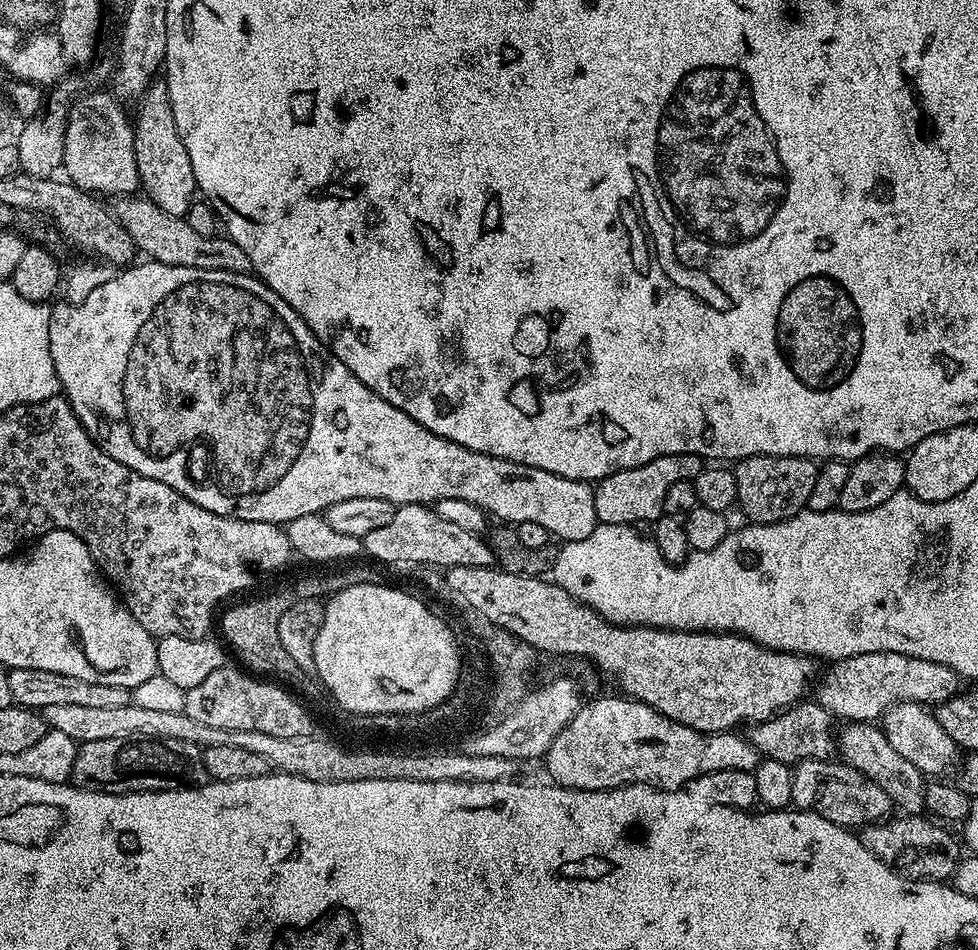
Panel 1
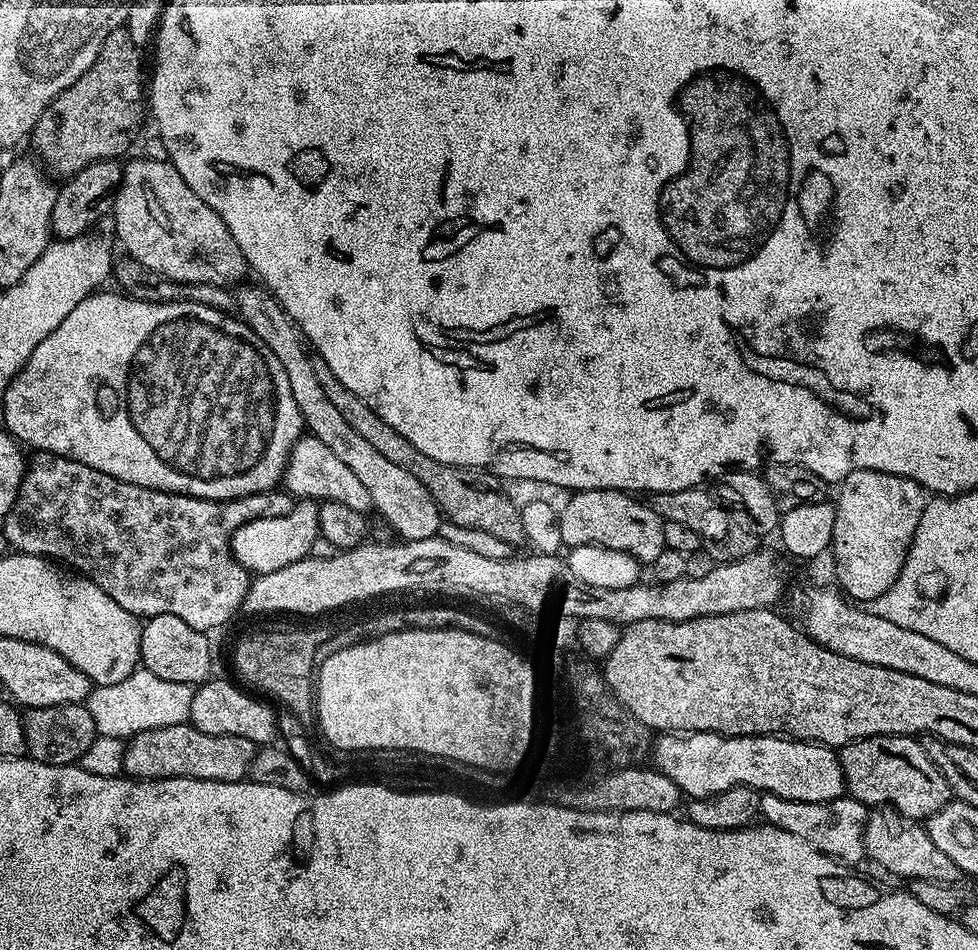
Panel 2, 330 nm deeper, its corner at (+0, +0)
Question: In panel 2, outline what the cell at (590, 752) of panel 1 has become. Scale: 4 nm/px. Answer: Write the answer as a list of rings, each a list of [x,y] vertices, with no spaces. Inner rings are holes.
[[[713,732],[660,734],[651,745],[650,760],[656,771],[666,774],[666,778],[670,778],[670,782],[674,782],[674,786],[678,786],[688,798],[718,794],[734,786],[746,786],[761,794],[781,796],[787,800],[825,804],[837,800],[846,792],[840,757],[833,749],[827,748],[825,744],[813,744],[811,740],[794,740],[781,735],[719,736]]]

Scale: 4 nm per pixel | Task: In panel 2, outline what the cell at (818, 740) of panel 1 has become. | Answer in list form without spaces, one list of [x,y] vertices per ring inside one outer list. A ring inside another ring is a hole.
[[[871,736],[839,749],[847,795],[869,806],[891,806],[908,820],[927,821],[953,799],[946,778],[930,762],[923,743],[910,736]]]

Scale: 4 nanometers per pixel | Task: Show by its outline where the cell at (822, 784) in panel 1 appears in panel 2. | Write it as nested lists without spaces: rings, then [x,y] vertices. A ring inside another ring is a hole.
[[[891,806],[881,807],[869,815],[864,827],[864,855],[878,867],[896,876],[905,876],[908,882],[930,880],[959,885],[962,880],[960,868],[954,866],[954,862],[950,862],[950,858],[946,858],[938,846],[934,846],[927,827],[923,823],[906,819]]]

